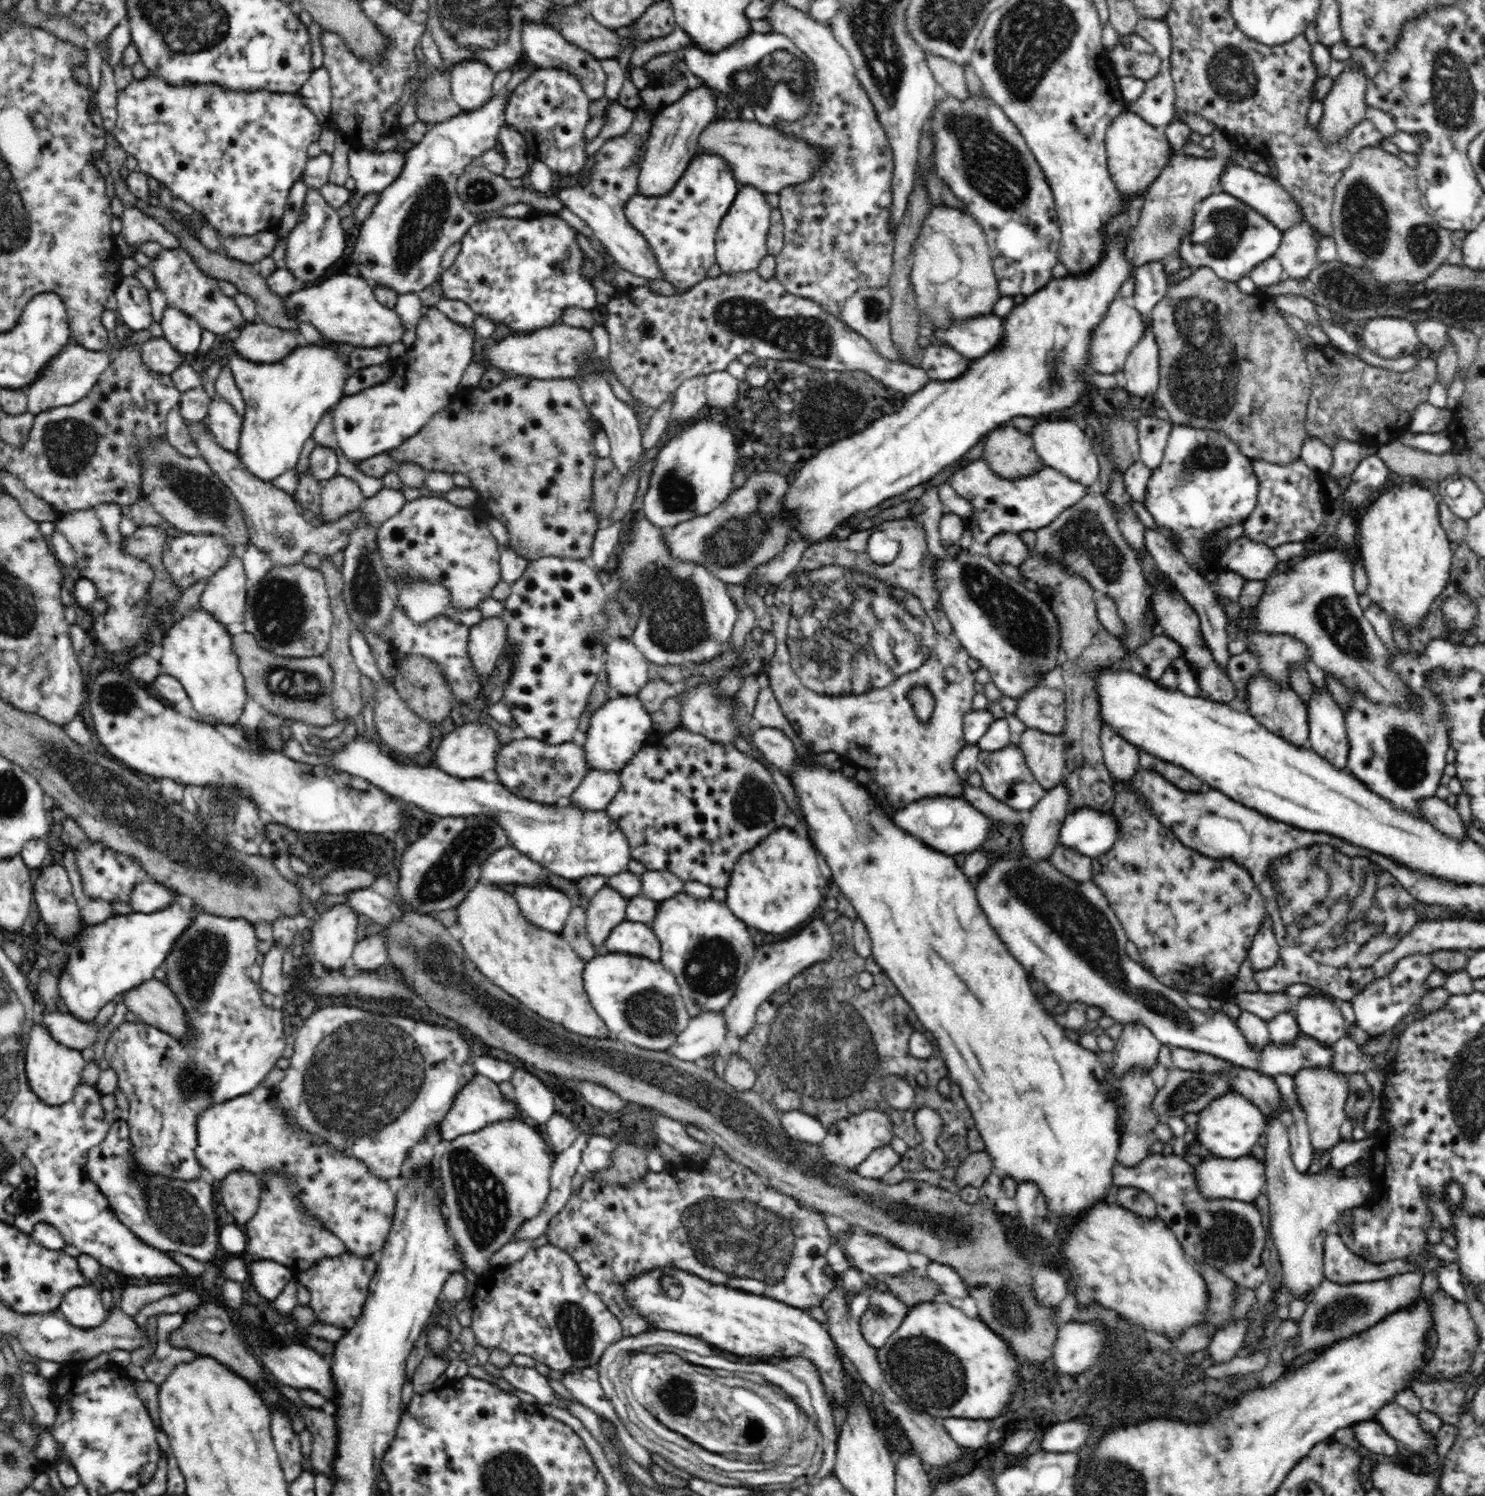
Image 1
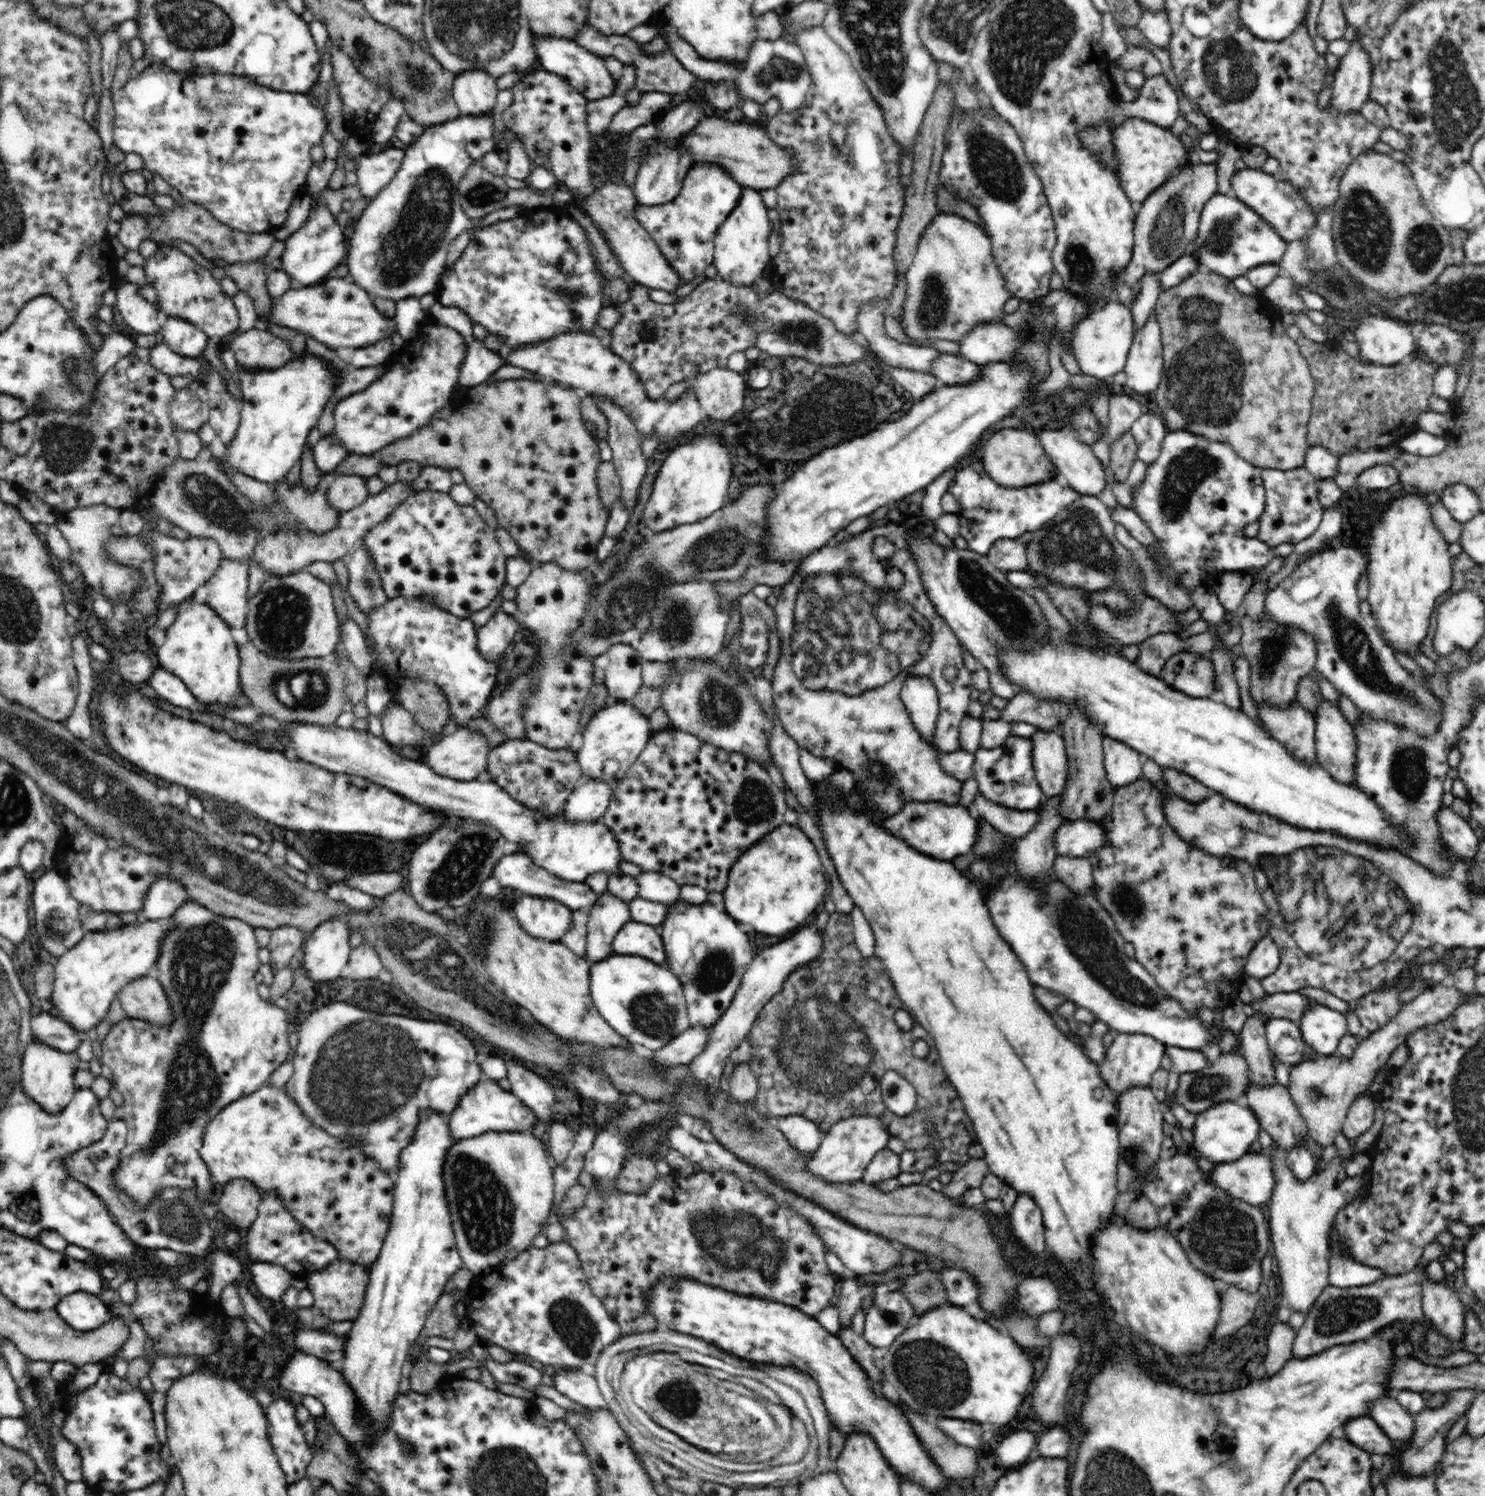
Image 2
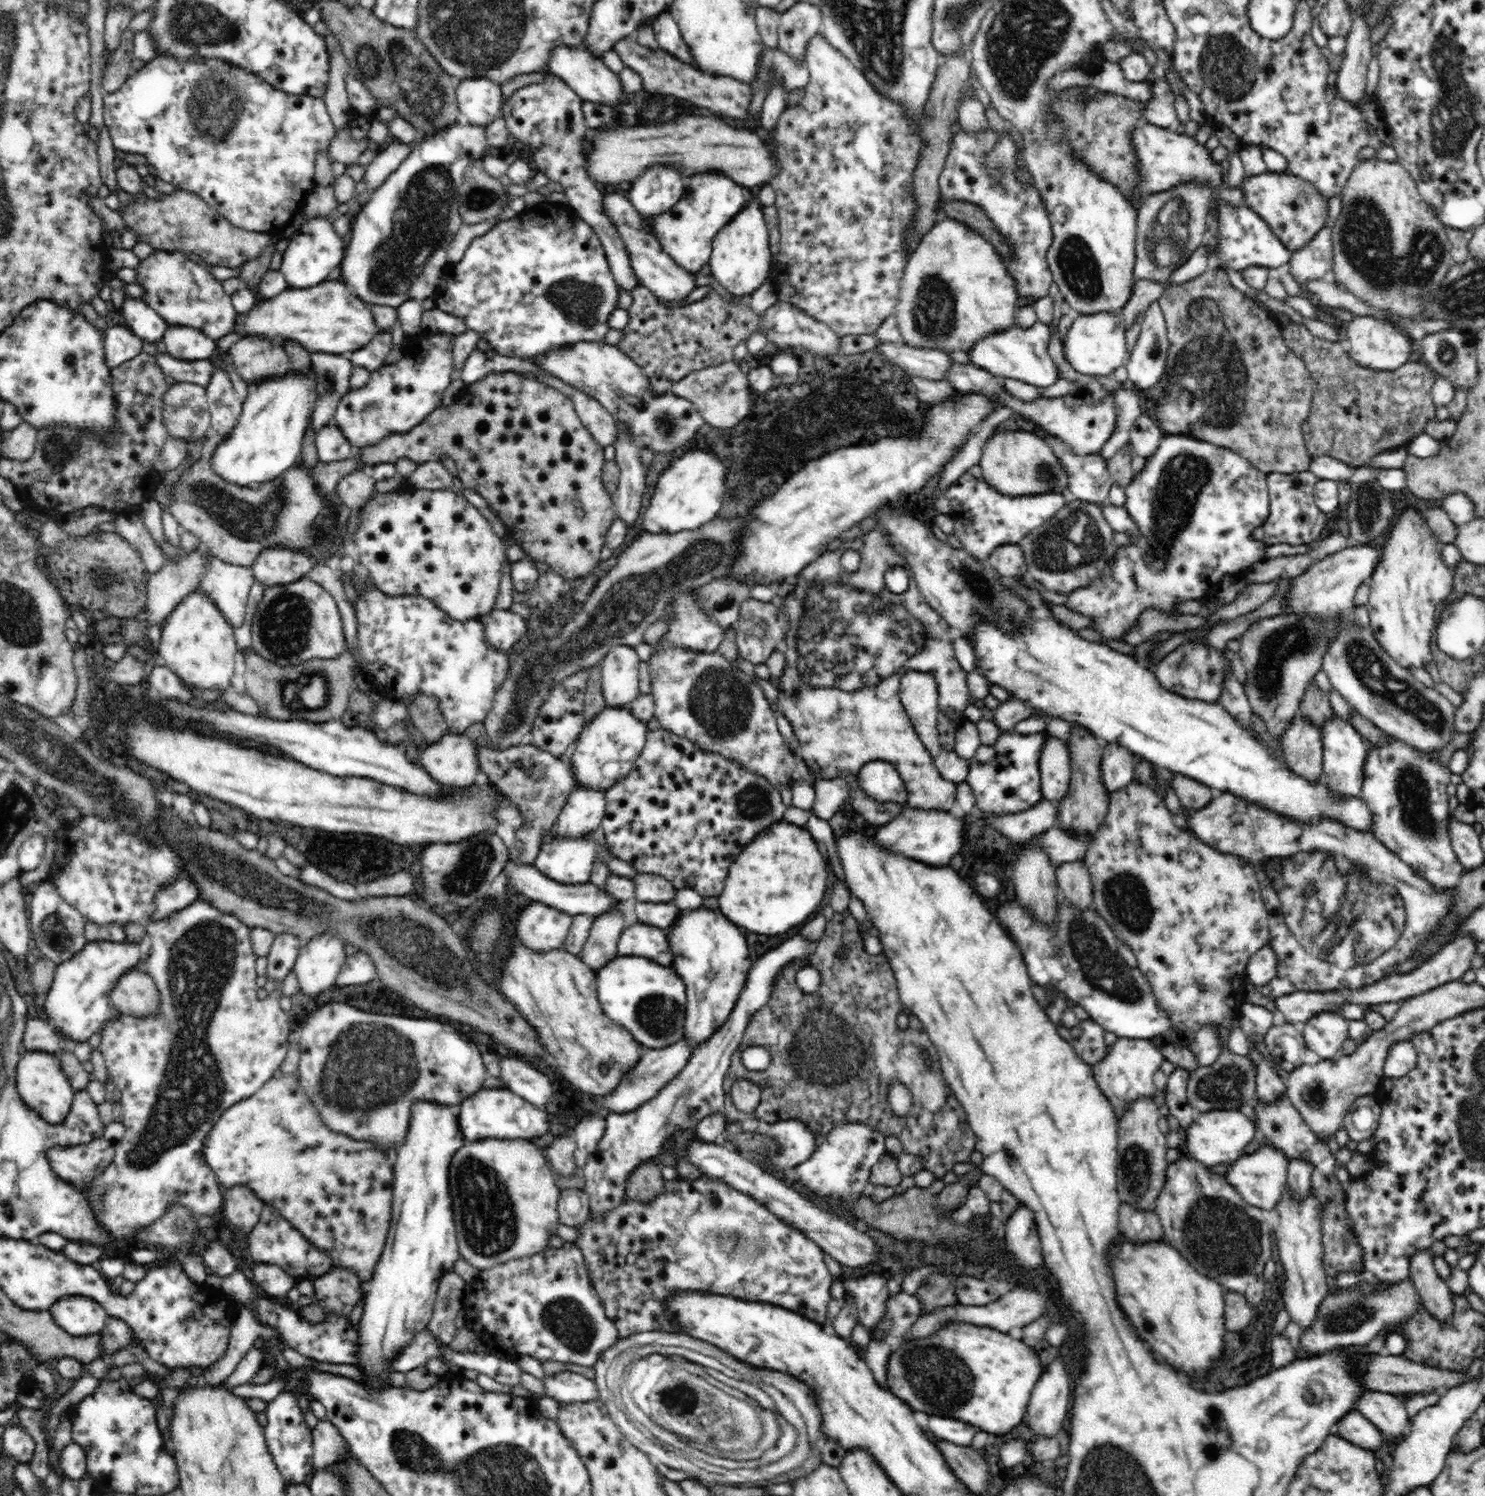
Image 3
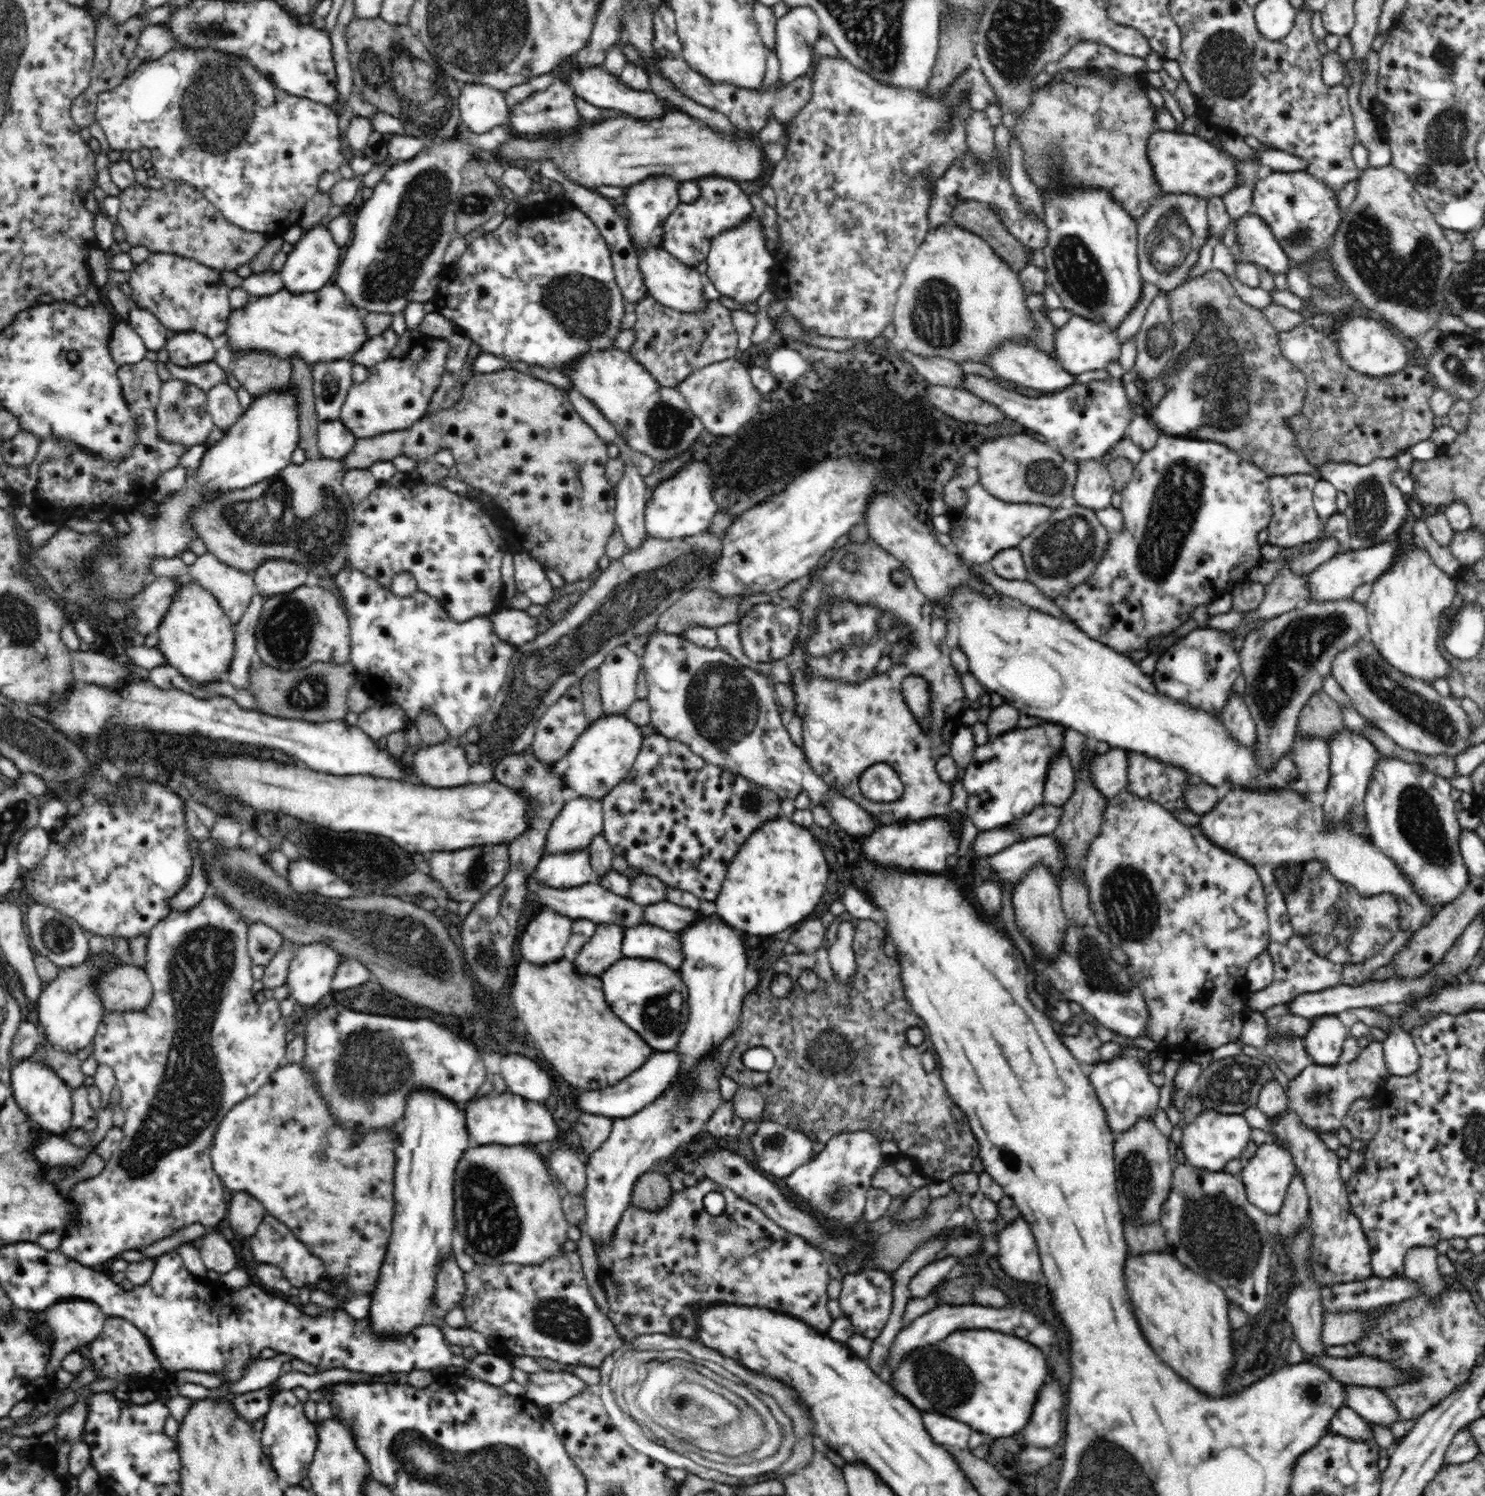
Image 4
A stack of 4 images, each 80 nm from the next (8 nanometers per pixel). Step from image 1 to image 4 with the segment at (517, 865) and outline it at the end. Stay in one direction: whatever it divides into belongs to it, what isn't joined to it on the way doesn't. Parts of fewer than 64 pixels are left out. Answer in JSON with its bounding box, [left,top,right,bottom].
[526,873,644,929]

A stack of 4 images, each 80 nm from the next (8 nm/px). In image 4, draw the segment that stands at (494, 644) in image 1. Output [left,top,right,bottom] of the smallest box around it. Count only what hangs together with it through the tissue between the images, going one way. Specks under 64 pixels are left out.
[488,607,538,647]

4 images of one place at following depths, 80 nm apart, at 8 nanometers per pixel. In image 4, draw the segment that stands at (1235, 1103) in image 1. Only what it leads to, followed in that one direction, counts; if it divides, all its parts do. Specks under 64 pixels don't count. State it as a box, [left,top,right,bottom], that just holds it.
[1178,1110,1251,1172]

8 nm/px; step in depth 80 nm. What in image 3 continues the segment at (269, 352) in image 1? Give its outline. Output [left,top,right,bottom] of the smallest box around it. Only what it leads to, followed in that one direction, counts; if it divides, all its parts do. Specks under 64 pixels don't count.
[228,338,293,384]

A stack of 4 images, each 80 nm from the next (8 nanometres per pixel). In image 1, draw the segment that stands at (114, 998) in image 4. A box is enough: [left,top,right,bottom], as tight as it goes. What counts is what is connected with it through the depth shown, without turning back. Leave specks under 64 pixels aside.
[123,977,191,1039]

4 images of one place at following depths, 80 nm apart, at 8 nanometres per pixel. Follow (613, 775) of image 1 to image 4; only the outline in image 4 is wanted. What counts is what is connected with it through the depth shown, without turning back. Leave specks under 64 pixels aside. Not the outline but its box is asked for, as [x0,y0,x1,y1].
[544,796,603,854]

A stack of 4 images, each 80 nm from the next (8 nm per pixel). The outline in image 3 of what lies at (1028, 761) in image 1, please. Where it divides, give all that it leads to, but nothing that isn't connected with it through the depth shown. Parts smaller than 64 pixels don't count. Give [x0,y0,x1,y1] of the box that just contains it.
[1038,735,1071,803]

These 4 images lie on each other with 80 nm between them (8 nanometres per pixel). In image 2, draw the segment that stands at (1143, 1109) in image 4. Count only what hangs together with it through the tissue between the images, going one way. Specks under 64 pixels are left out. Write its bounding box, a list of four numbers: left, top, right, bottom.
[1099,1034,1165,1096]

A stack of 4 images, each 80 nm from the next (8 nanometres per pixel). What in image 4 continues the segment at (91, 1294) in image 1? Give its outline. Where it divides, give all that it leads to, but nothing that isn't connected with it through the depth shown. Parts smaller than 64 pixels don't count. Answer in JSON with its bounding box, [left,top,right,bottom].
[41,1299,107,1375]

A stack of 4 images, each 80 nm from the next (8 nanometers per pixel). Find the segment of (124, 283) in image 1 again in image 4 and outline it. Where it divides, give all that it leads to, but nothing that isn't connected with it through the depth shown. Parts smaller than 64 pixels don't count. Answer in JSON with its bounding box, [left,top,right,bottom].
[128,305,172,352]

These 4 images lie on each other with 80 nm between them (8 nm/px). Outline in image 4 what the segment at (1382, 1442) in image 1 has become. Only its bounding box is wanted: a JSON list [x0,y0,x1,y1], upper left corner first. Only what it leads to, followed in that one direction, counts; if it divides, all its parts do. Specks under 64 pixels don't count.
[1330,1406,1374,1441]

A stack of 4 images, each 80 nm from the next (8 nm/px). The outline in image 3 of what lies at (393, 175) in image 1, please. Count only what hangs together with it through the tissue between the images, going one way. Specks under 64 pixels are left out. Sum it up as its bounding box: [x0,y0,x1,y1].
[362,140,414,190]

